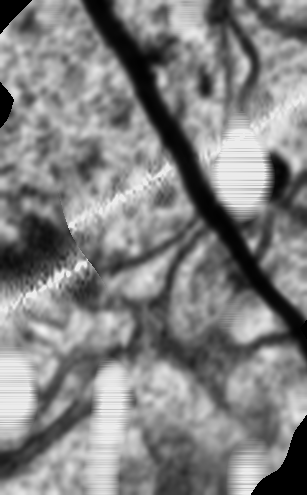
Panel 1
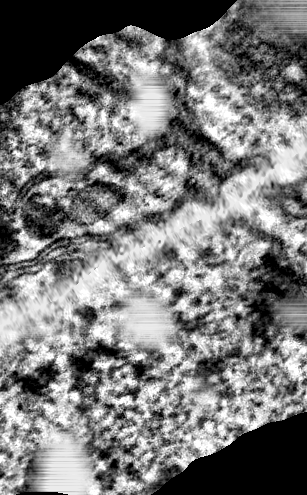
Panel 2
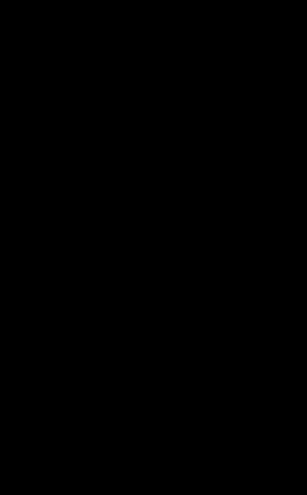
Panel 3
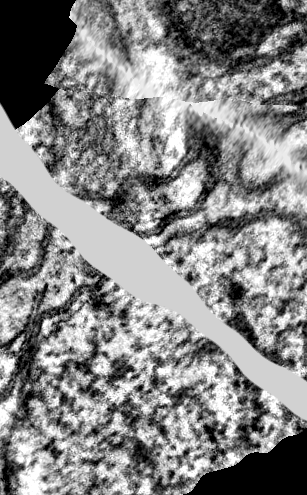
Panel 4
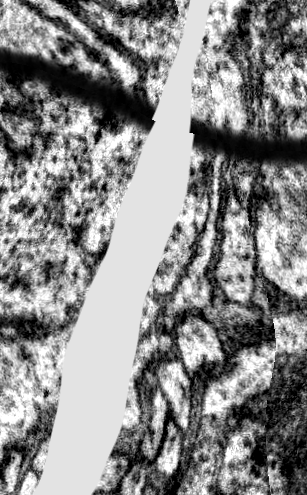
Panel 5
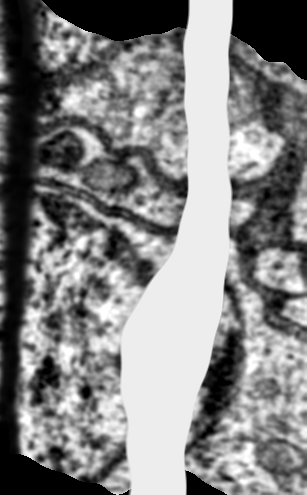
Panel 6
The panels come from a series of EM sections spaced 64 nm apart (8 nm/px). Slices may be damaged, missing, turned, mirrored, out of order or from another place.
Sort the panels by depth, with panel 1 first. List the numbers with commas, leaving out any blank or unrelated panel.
1, 2, 6, 4, 5

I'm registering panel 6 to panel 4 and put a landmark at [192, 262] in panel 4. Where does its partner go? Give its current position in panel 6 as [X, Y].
[87, 257]

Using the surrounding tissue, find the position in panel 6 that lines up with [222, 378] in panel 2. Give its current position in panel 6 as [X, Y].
[50, 387]

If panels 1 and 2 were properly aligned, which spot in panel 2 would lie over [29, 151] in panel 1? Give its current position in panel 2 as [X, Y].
[231, 407]

